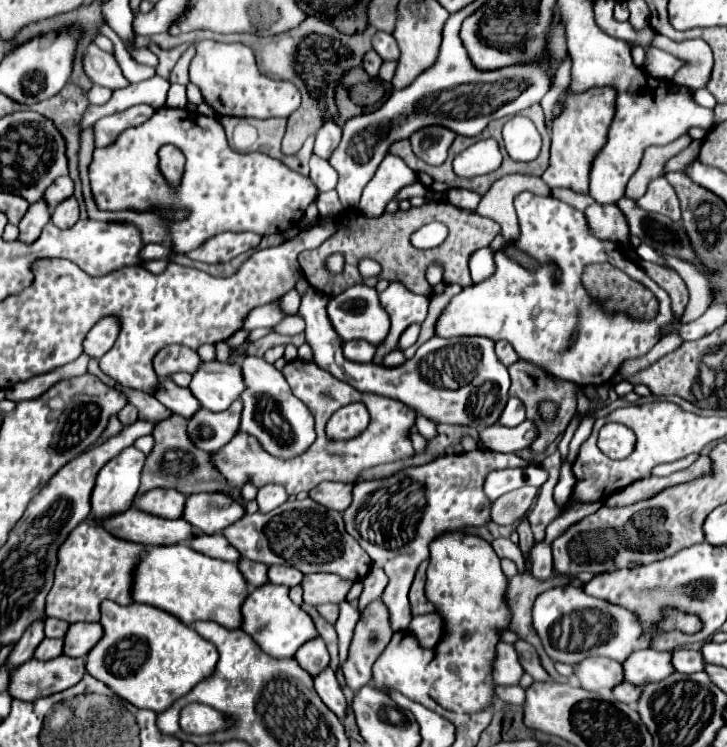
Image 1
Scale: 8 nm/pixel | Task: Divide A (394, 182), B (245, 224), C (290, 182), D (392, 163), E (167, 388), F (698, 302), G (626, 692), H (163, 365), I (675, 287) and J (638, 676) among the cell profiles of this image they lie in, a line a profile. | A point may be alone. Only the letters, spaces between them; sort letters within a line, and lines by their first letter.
A D
B C
E
F
G
H
I
J

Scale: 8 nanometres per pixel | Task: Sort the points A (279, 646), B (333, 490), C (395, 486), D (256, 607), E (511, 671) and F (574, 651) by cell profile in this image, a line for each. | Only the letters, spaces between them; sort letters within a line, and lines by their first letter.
A D
B
C
E
F

